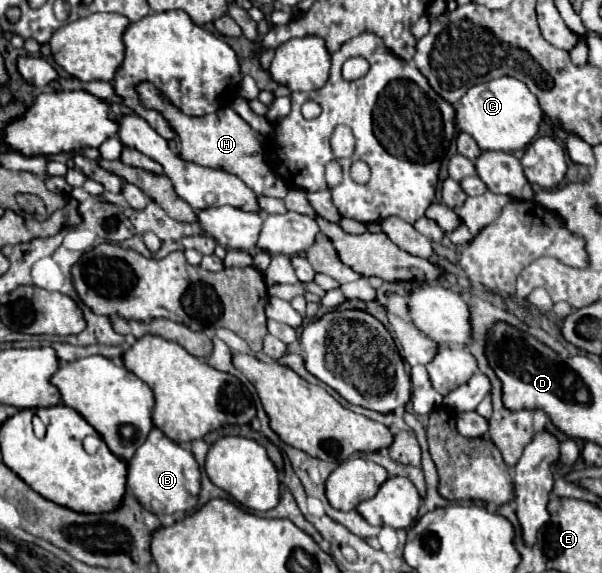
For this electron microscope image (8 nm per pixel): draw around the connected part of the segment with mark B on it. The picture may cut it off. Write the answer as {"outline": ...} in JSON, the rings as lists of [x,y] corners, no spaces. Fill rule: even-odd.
{"outline":[[[154,428],[148,434],[148,440],[128,460],[126,486],[138,498],[138,502],[152,514],[164,516],[174,512],[190,512],[194,510],[200,494],[200,466],[190,450],[184,450],[162,430]]]}

